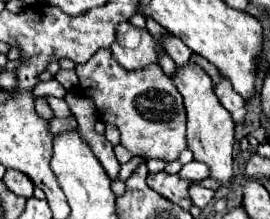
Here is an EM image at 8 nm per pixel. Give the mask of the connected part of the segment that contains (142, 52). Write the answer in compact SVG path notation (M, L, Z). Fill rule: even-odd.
M148 31L142 33L142 41L136 49L130 49L122 43L112 43L112 55L114 59L126 69L126 71L138 71L138 69L144 69L152 63L158 63L160 61L160 53L166 53L164 45L160 39L152 37Z

